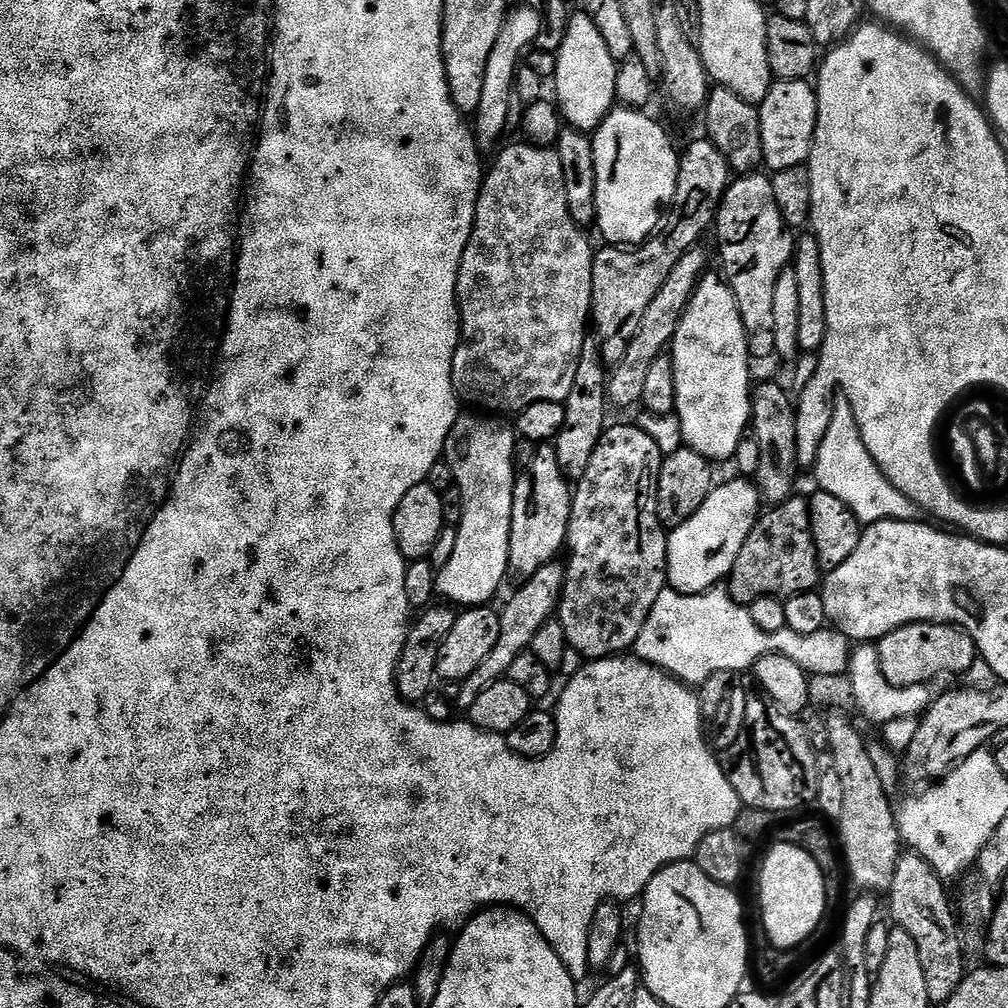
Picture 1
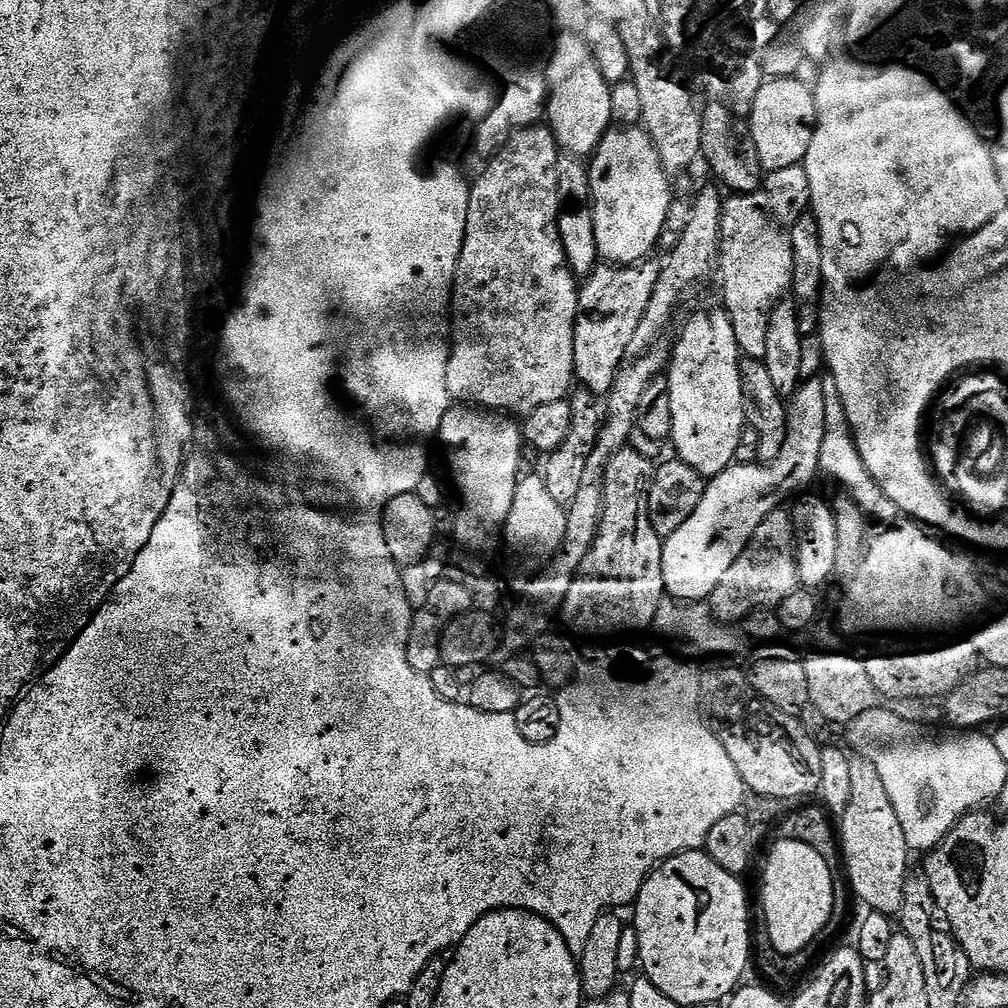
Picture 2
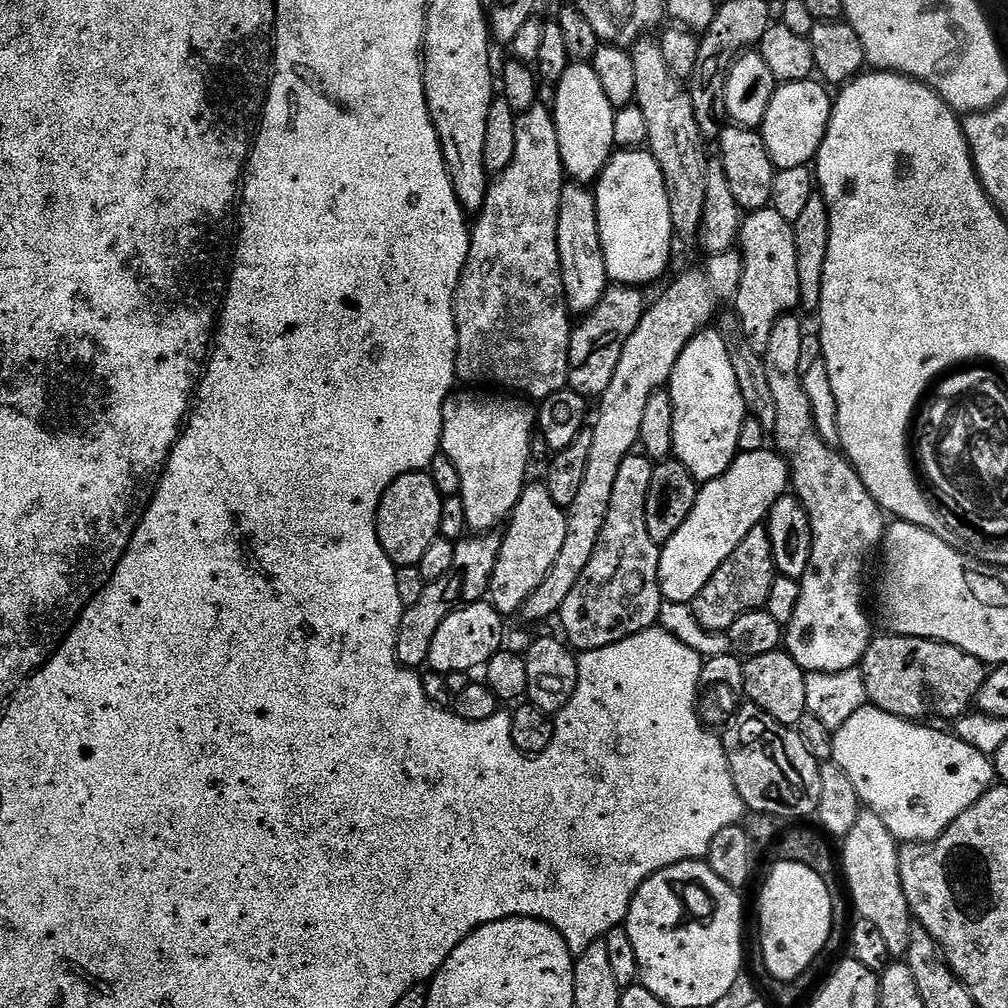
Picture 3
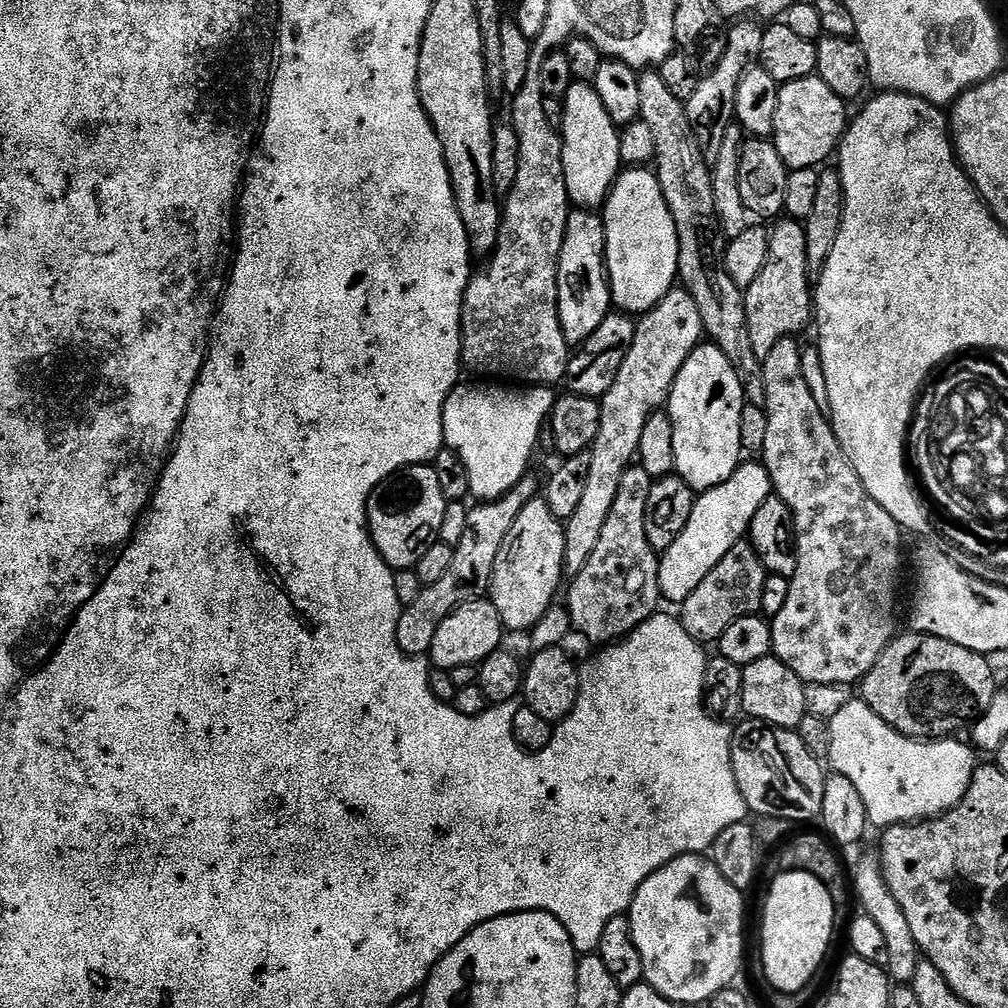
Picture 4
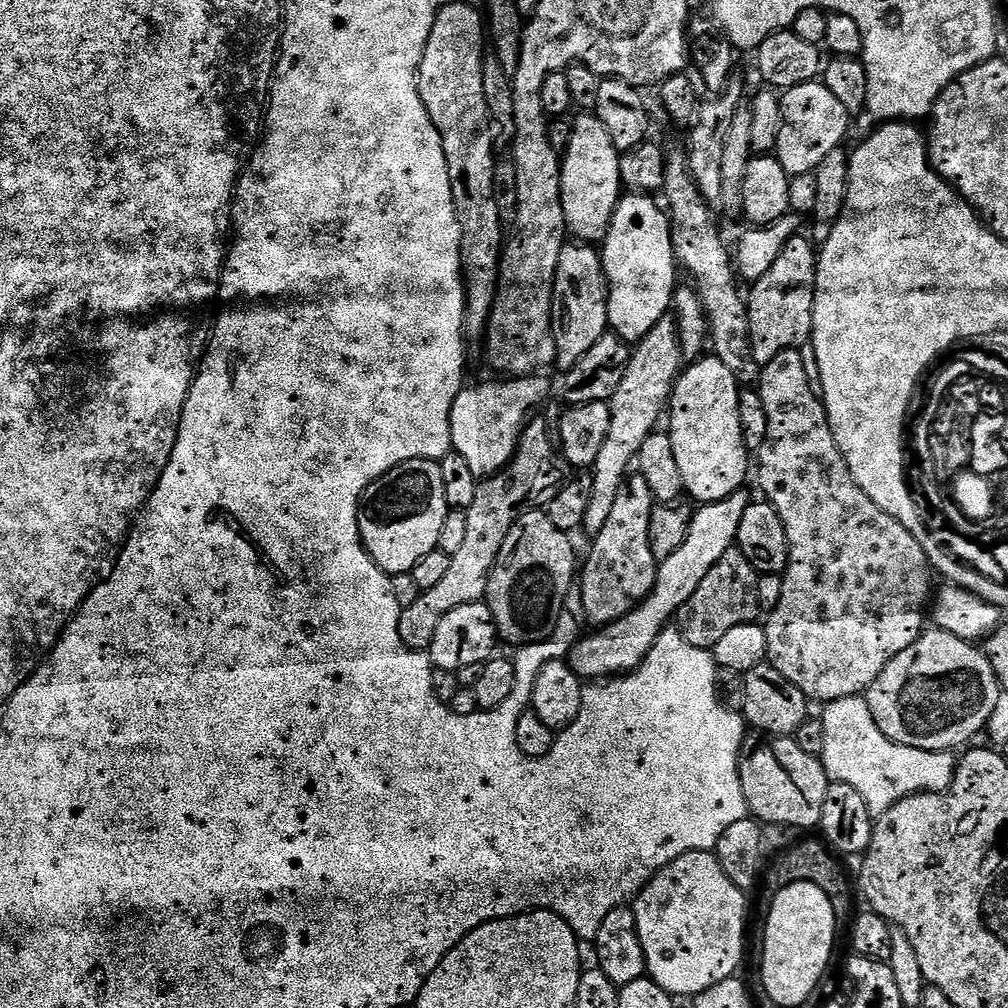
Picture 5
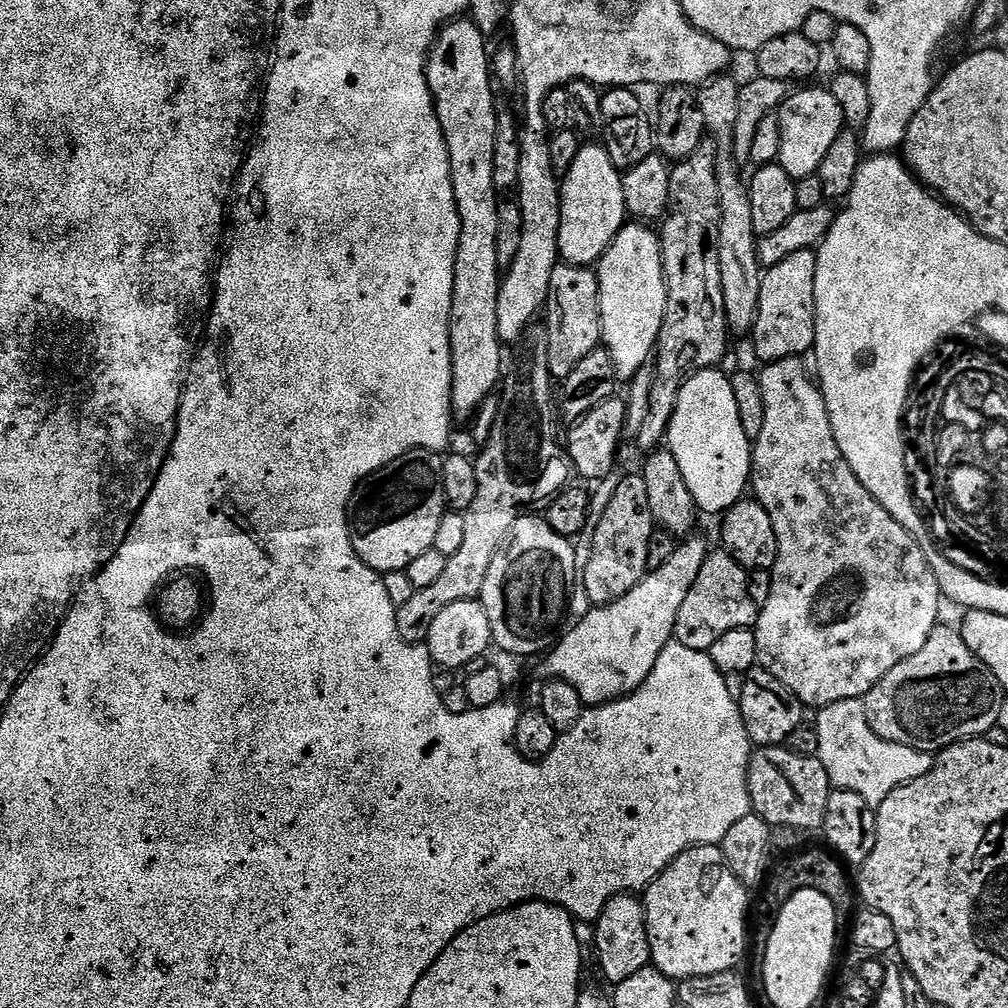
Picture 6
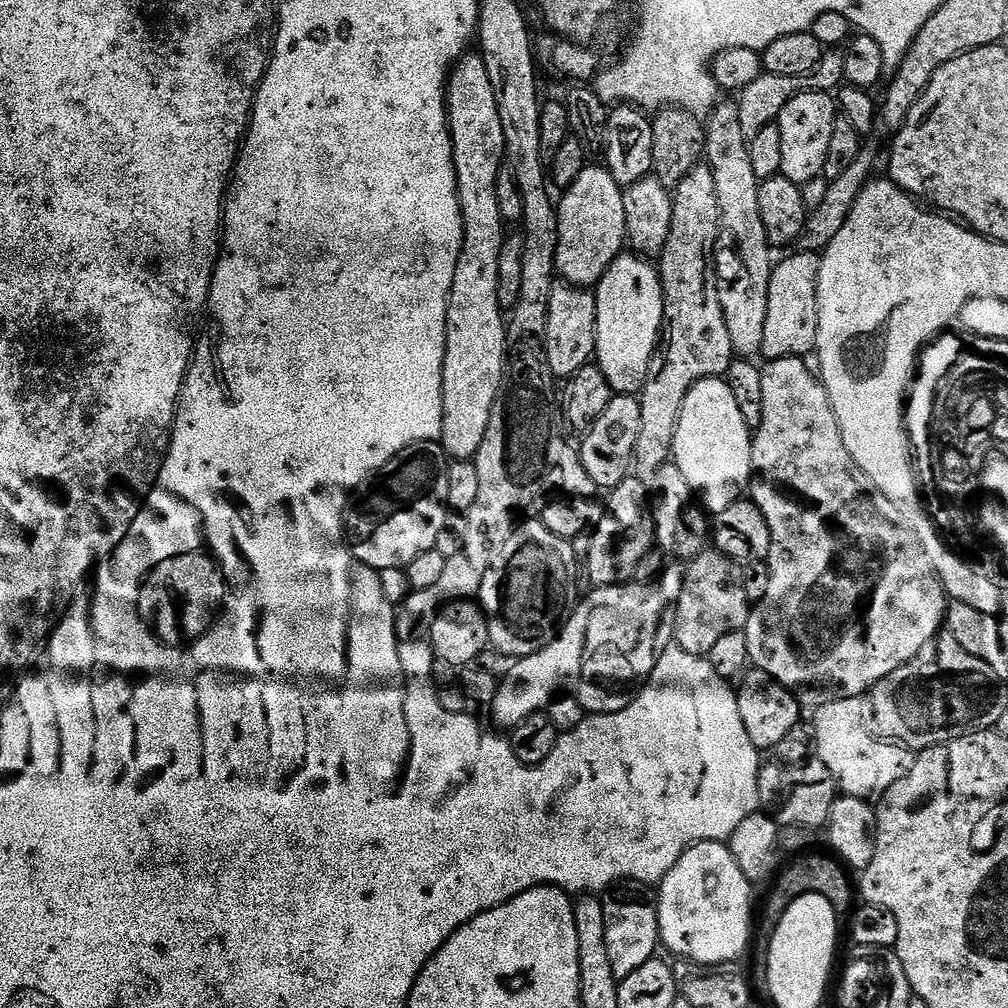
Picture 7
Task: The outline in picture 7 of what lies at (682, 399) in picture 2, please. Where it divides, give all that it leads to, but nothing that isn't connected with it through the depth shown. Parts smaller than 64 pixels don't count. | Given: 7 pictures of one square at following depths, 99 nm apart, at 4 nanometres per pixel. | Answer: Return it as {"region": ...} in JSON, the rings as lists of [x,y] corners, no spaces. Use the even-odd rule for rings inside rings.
{"region":[[[727,379],[699,380],[686,394],[678,430],[674,434],[672,460],[682,470],[686,482],[696,493],[703,509],[709,514],[726,510],[741,499],[754,475],[752,470],[753,429],[746,426],[738,410],[734,394],[730,394]]]}

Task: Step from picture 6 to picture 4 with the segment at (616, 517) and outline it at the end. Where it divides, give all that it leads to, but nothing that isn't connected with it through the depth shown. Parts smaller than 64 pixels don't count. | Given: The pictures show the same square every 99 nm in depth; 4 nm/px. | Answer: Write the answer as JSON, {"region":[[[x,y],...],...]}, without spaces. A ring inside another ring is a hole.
{"region":[[[630,466],[622,474],[622,483],[618,485],[614,506],[610,506],[606,526],[602,526],[602,535],[598,537],[598,546],[594,546],[590,562],[586,562],[586,566],[576,576],[571,577],[567,585],[569,588],[566,607],[572,620],[572,628],[580,631],[590,643],[600,644],[596,646],[608,646],[627,637],[661,607],[660,562],[650,542],[646,542],[646,501],[650,499],[653,483],[654,477],[646,474],[646,470],[639,466]]]}

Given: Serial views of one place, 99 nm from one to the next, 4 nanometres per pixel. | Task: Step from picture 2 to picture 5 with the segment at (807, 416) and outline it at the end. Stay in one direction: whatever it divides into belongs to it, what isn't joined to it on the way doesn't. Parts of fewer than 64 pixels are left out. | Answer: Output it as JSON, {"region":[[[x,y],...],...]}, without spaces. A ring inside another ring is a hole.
{"region":[[[741,490],[713,504],[697,507],[692,513],[686,542],[682,542],[682,546],[674,550],[670,558],[659,561],[656,584],[649,596],[622,618],[612,624],[597,627],[589,636],[581,635],[571,645],[570,663],[581,678],[595,682],[619,676],[633,671],[644,661],[658,634],[669,627],[670,621],[686,602],[686,598],[690,598],[690,594],[698,590],[698,582],[706,578],[710,566],[714,566],[714,562],[718,562],[718,558],[722,558],[722,554],[726,554],[726,550],[735,545],[738,522],[742,522],[742,516],[750,502],[750,496],[746,493],[747,491]]]}

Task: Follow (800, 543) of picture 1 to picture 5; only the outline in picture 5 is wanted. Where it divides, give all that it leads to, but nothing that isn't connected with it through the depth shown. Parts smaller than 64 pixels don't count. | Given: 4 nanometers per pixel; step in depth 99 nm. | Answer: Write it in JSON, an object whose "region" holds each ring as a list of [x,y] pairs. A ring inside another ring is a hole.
{"region":[[[735,546],[728,548],[714,566],[710,566],[706,578],[698,582],[698,590],[686,598],[686,602],[676,611],[675,627],[680,629],[682,638],[690,646],[711,648],[723,638],[734,626],[755,624],[761,619],[762,611],[758,600],[759,575],[755,566]]]}

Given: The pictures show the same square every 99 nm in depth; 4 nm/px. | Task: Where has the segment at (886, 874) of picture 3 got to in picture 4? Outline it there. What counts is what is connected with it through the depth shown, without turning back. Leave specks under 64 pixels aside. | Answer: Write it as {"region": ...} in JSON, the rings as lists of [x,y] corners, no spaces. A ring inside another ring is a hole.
{"region":[[[872,854],[861,858],[860,865],[856,868],[856,880],[854,876],[854,896],[862,911],[870,918],[874,918],[874,923],[882,929],[882,935],[886,938],[888,979],[900,986],[911,985],[914,970],[918,968],[922,959],[920,948],[914,942],[914,934],[906,922],[906,914],[902,914],[902,906],[894,902],[894,894],[890,894],[890,888],[886,886],[879,855]]]}

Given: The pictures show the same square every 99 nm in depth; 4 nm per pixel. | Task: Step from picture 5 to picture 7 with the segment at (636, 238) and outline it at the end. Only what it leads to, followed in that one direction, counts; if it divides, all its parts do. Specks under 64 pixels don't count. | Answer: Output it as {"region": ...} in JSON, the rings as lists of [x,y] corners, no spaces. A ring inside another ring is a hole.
{"region":[[[621,254],[616,257],[616,261],[608,267],[608,273],[600,279],[599,284],[595,285],[596,294],[596,354],[595,363],[600,365],[602,374],[606,374],[606,382],[610,382],[613,393],[616,394],[636,394],[643,388],[644,383],[648,380],[648,373],[654,367],[654,357],[658,352],[658,345],[664,327],[664,288],[660,284],[660,273],[655,267],[652,268],[647,259],[639,254]]]}

